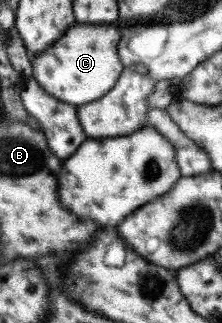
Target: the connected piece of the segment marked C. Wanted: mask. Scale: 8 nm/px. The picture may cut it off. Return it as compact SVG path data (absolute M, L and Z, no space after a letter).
M74 23L48 49L33 54L32 77L45 93L61 103L74 107L89 104L104 96L112 87L125 64L117 56L119 31L115 25L87 25Z

